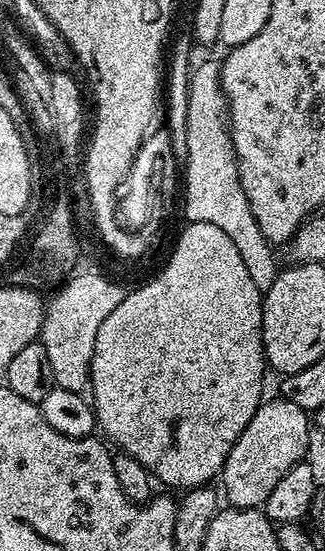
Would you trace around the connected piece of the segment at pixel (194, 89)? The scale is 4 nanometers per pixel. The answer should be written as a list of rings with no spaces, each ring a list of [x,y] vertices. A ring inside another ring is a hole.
[[[204,60],[191,69],[188,82],[189,106],[186,113],[186,150],[187,159],[182,164],[182,194],[184,190],[184,220],[189,224],[194,222],[210,222],[210,226],[218,226],[218,230],[230,237],[230,242],[242,254],[242,262],[246,262],[246,271],[254,286],[258,286],[261,294],[268,292],[274,286],[274,278],[278,271],[273,245],[258,230],[258,224],[250,210],[250,204],[240,185],[240,175],[236,165],[236,155],[232,149],[232,134],[228,127],[228,113],[224,92],[220,88],[220,64],[217,61]]]

